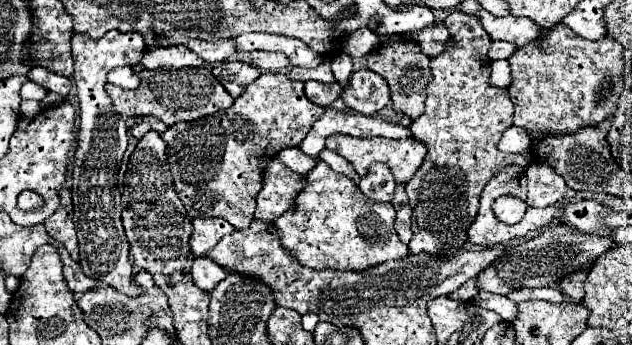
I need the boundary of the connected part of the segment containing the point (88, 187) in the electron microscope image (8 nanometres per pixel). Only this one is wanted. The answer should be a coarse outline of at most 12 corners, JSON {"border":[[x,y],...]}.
{"border":[[137,32],[71,40],[79,98],[73,224],[87,276],[141,296],[121,224],[127,124],[107,72]]}

